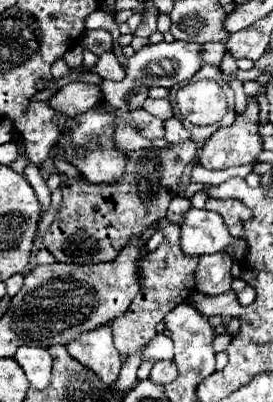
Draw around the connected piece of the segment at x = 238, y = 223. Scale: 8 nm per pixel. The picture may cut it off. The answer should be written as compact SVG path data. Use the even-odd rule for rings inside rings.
M214 199L206 201L206 209L216 211L224 217L234 239L244 239L244 223L248 221L248 207L238 199Z

